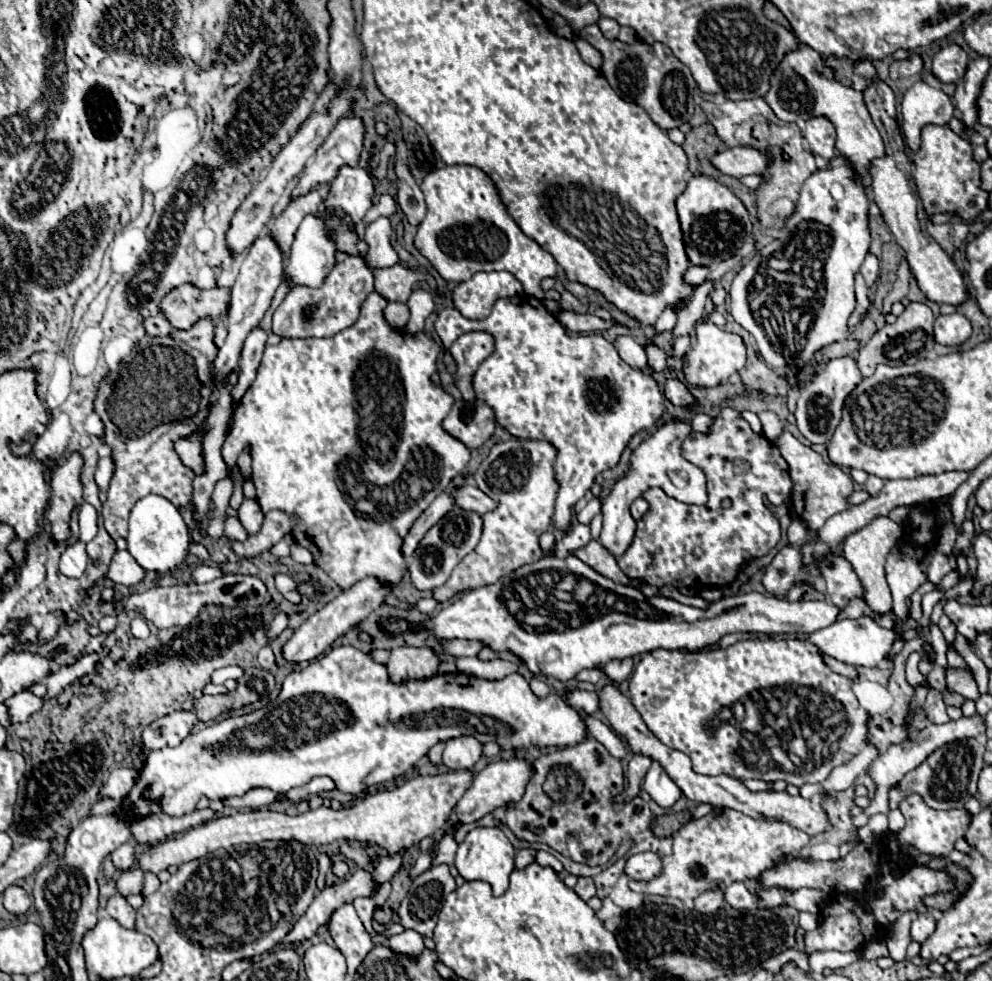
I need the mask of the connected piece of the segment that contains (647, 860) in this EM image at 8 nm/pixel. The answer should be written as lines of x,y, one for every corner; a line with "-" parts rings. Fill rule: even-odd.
642,852
642,854
634,854
628,858
626,862
626,874
632,880
652,880
656,876
660,876
660,872
664,870
662,866
662,858
656,852

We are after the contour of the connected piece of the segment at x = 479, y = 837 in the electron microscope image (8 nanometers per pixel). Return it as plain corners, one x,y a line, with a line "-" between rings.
474,828
458,846
456,868
464,880
482,880
492,886
494,896
502,896
508,888
508,878
514,870
514,846
500,828

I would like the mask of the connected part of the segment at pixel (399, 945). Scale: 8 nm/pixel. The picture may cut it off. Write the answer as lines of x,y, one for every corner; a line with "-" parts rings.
406,930
398,936
392,936
388,940
388,946
390,946
392,952
408,956
410,960
418,960
418,956
426,950
424,942
422,942
422,936
418,932
412,932
412,930

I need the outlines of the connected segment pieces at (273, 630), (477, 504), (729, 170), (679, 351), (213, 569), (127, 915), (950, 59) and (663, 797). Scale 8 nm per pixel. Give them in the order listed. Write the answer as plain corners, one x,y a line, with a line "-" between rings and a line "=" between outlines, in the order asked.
280,613
273,621
266,627
266,635
269,640
275,639
282,631
288,627
289,615
=
470,482
454,488
452,490
452,500
454,500
456,508
472,510
472,512
478,512
478,514
484,514
484,512
490,512
490,510
496,508
496,502
490,500
482,490
478,490
=
738,146
738,148
730,148
726,152
716,154
712,164
728,176
742,178
750,174
764,174
764,168
768,168
770,164
770,156
764,150
=
683,336
674,341
673,344
673,356
682,358
683,355
691,348
691,337
=
202,564
202,566
196,566
192,570
192,580
202,584
202,582
212,582
214,578
220,578
224,576
224,572
218,568
218,566
208,566
208,564
=
112,896
106,904
106,912
108,916
112,916
114,920
118,920
124,928
134,928
134,920
136,920
136,910
126,902
126,898
122,896
=
956,44
942,48
932,58
932,74
940,82
956,84
956,80
960,80
960,76
964,76
964,68
968,68
968,54
=
656,762
652,764
652,768
648,770
648,774
644,778
644,790
662,808
670,808
670,806
674,806
682,798
680,788
664,772
664,768
660,764
656,764

